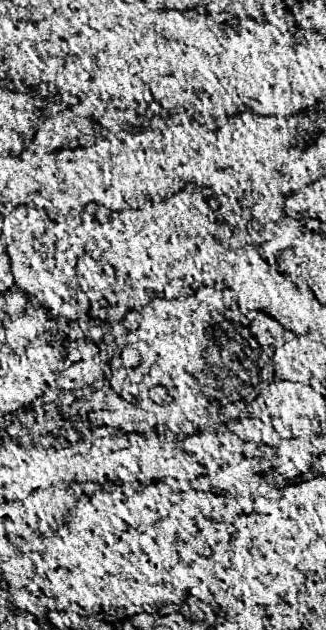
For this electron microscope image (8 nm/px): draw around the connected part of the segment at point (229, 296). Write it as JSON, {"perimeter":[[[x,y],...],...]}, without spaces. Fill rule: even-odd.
{"perimeter":[[[227,285],[199,287],[193,295],[189,295],[187,299],[179,299],[179,301],[155,299],[155,301],[151,301],[149,305],[145,305],[139,313],[141,313],[141,323],[139,323],[135,329],[121,327],[121,333],[119,333],[119,343],[121,343],[121,345],[117,347],[117,351],[121,351],[123,347],[133,347],[133,349],[139,351],[141,361],[139,361],[135,367],[125,367],[125,365],[121,363],[121,359],[115,355],[115,359],[113,359],[113,363],[111,363],[111,371],[113,371],[111,387],[113,387],[119,395],[123,395],[131,405],[137,405],[137,407],[141,407],[141,409],[153,413],[153,415],[155,415],[155,421],[157,421],[155,427],[157,427],[157,431],[159,431],[161,435],[171,435],[171,433],[173,433],[173,435],[193,435],[193,433],[203,431],[205,427],[209,427],[209,425],[213,425],[213,423],[221,425],[221,423],[227,423],[227,421],[231,421],[231,419],[241,419],[241,417],[245,417],[249,403],[251,403],[257,395],[261,395],[261,393],[265,391],[265,387],[269,387],[269,383],[271,383],[271,381],[275,379],[275,375],[277,375],[277,371],[275,371],[277,365],[273,363],[273,355],[275,355],[275,349],[285,341],[285,329],[283,329],[283,325],[281,325],[275,317],[267,315],[265,311],[241,311],[239,305],[237,305],[237,295],[235,295],[235,291],[233,291],[231,287],[227,287]],[[155,383],[165,385],[165,387],[173,393],[173,401],[171,401],[169,405],[159,405],[159,403],[153,403],[153,401],[149,399],[149,387],[155,385]]]}

